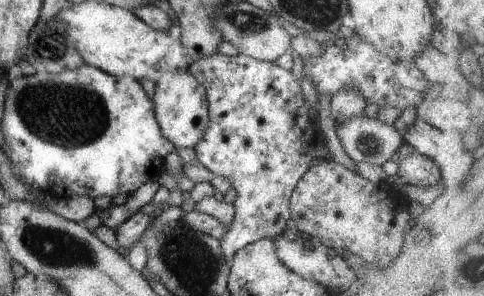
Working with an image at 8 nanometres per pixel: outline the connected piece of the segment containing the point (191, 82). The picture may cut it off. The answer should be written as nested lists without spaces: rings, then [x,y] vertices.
[[[176,69],[164,73],[155,82],[155,92],[152,96],[154,112],[161,133],[175,148],[193,147],[205,134],[209,121],[208,99],[204,87],[188,70]]]

